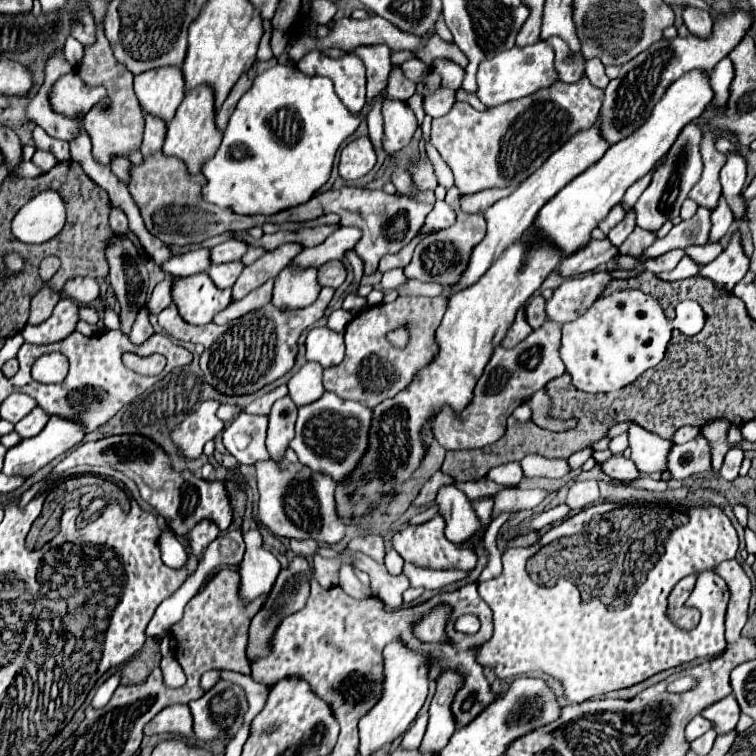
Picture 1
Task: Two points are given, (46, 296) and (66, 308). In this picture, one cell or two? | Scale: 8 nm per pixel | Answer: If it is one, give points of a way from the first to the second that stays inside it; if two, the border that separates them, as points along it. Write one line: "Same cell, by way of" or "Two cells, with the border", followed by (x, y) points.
Two cells, with the border (27, 323), (32, 326), (37, 326), (42, 324), (43, 322), (46, 322), (46, 320), (50, 318), (55, 306), (58, 304), (59, 300), (63, 296)

